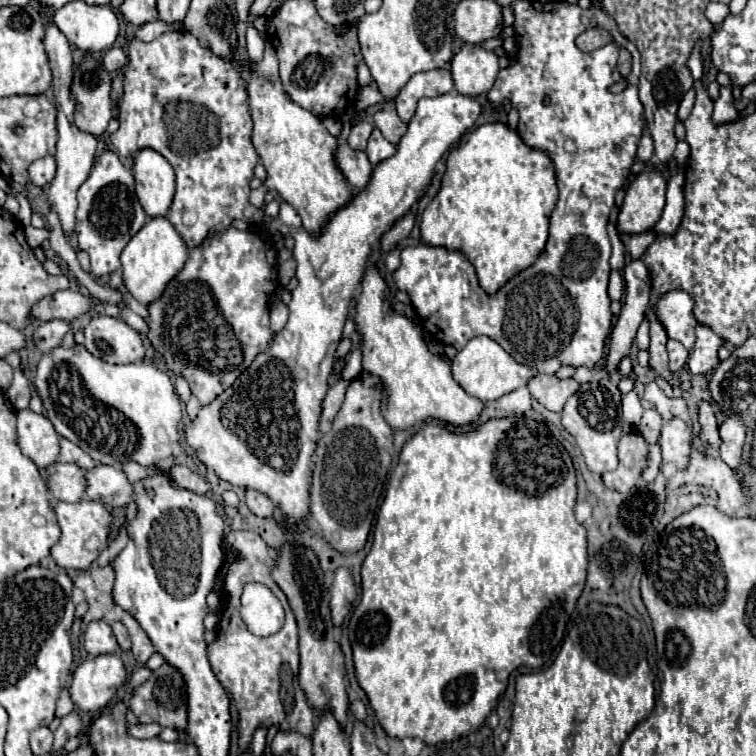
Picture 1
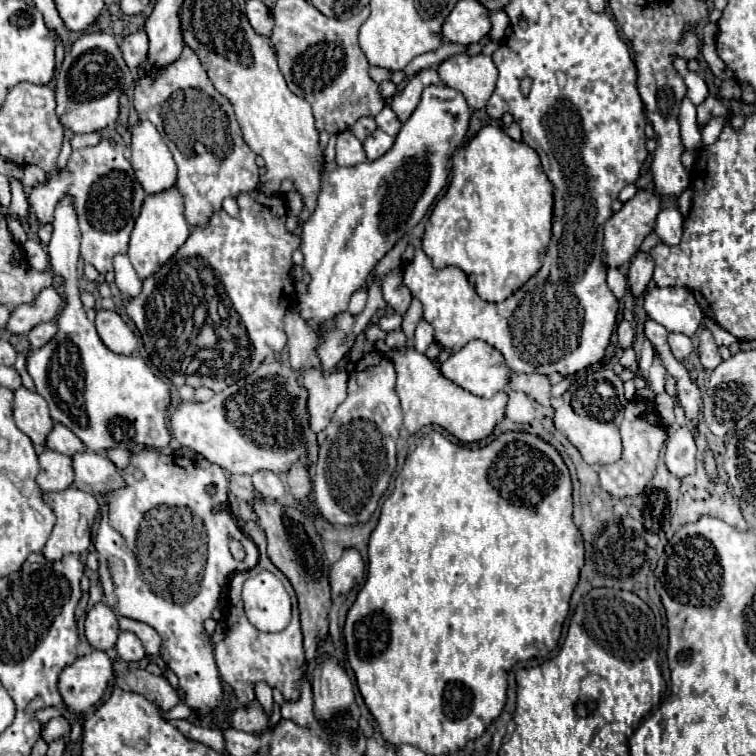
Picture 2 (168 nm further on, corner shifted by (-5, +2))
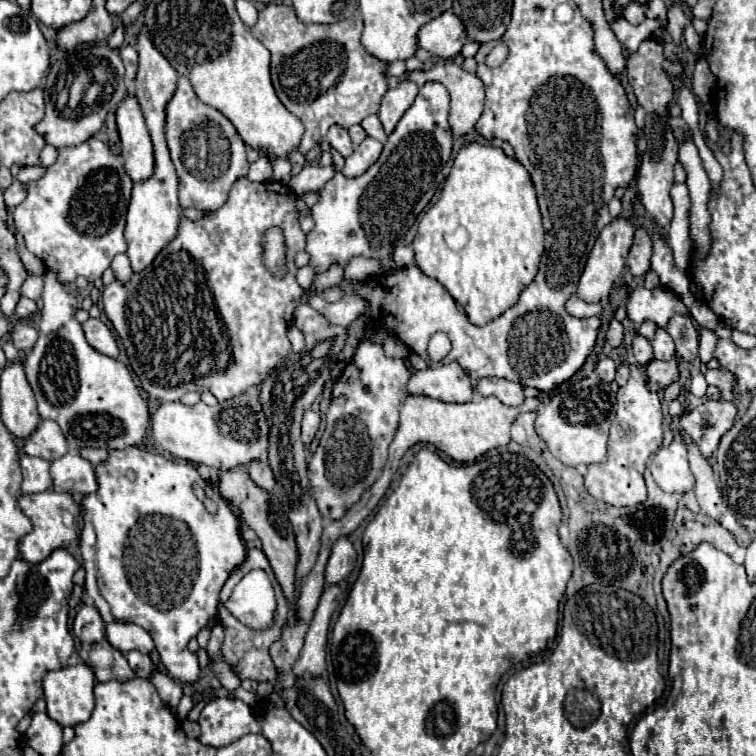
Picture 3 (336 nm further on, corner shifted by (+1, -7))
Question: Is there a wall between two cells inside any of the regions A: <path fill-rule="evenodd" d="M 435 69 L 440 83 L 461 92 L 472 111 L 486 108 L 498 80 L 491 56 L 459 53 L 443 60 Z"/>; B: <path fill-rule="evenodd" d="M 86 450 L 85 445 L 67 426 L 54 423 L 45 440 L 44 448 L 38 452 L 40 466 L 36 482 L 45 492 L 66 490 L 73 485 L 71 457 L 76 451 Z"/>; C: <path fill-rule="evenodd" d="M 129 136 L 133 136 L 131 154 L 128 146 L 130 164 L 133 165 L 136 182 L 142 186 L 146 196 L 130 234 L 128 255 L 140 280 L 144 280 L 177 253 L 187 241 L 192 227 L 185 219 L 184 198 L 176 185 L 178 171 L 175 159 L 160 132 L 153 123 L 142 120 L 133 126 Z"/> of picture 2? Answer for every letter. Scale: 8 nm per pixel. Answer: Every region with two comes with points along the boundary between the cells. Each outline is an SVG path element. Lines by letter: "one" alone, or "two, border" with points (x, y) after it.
A: one
B: two, border (44, 448), (56, 450), (70, 457)
C: two, border (175, 185), (173, 184), (165, 189), (146, 194)

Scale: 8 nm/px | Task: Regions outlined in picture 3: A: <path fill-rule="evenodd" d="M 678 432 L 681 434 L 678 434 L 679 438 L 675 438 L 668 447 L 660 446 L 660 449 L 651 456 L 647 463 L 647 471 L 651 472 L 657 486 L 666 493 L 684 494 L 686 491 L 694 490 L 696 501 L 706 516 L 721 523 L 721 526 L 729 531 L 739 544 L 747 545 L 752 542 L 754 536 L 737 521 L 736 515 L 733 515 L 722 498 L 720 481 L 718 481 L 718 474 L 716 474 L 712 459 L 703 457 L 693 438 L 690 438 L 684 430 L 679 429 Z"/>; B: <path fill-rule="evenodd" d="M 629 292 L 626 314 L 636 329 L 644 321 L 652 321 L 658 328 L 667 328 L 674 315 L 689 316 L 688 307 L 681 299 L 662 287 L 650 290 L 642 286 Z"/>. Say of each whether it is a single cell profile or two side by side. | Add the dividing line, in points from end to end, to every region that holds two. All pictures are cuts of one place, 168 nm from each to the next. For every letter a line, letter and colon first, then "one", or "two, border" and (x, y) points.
A: two, border (678, 438), (686, 449), (688, 467), (694, 476), (694, 489)
B: one

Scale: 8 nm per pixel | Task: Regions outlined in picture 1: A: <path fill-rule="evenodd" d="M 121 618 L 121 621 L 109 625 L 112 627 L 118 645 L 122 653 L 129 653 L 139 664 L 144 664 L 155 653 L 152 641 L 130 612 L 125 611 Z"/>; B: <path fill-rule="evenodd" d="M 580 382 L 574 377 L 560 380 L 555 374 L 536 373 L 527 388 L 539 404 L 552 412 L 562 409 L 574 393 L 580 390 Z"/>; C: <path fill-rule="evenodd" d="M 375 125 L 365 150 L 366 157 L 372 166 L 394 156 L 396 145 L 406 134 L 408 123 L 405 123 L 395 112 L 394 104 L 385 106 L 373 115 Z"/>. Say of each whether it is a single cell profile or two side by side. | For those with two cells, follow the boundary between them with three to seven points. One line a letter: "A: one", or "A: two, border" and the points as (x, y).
A: two, border (121, 620), (129, 635), (129, 653)
B: one
C: two, border (376, 126), (385, 137), (395, 146)

